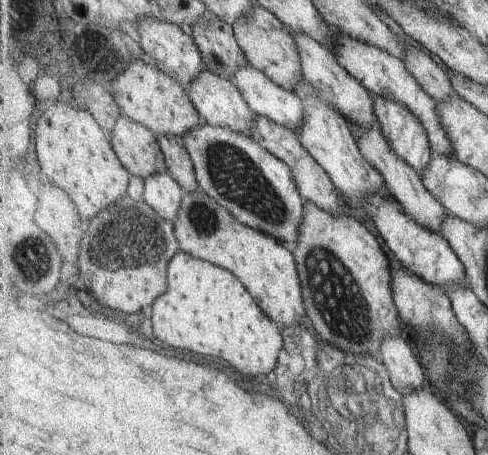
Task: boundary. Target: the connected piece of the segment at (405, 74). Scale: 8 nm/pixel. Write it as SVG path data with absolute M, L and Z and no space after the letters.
M337 27L332 28L335 34L335 42L332 52L338 62L354 77L371 91L373 96L394 97L403 102L427 128L431 150L445 155L454 153L452 141L448 131L444 128L437 111L437 102L425 89L420 86L417 78L406 68L404 61L388 51L382 50L374 43L354 38L350 33L340 31Z

